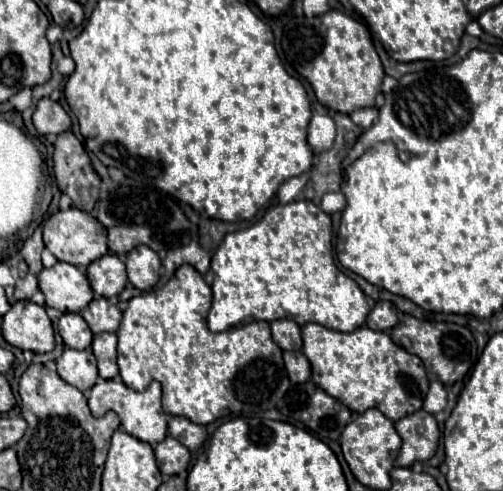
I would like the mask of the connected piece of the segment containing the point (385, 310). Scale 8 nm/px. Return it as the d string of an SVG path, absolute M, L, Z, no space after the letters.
M377 302L375 308L369 312L365 324L367 324L371 330L387 332L387 330L391 330L397 322L399 322L397 308L395 308L391 302Z

